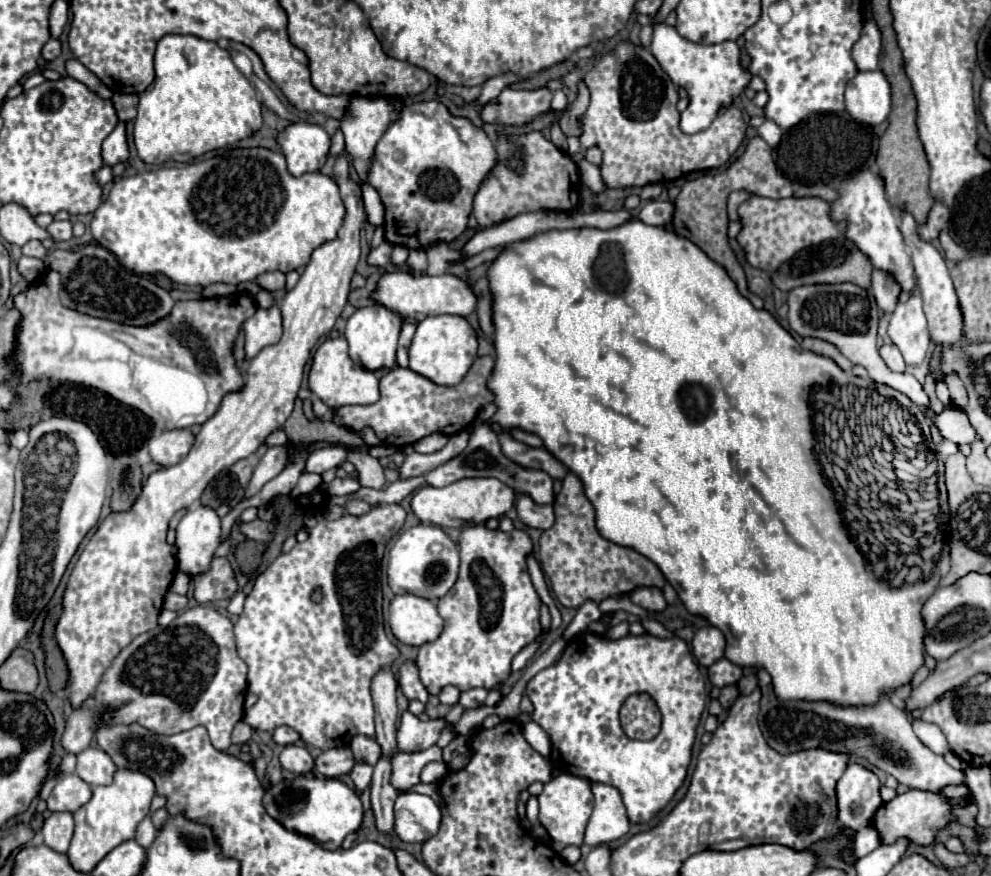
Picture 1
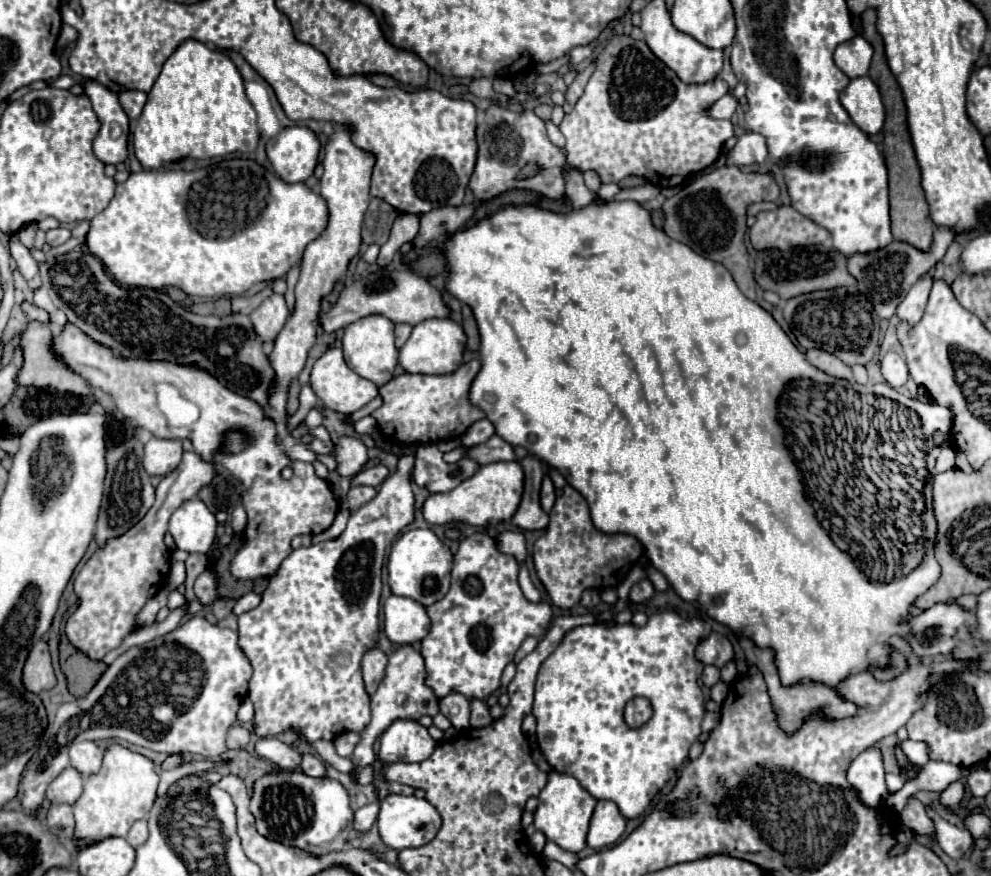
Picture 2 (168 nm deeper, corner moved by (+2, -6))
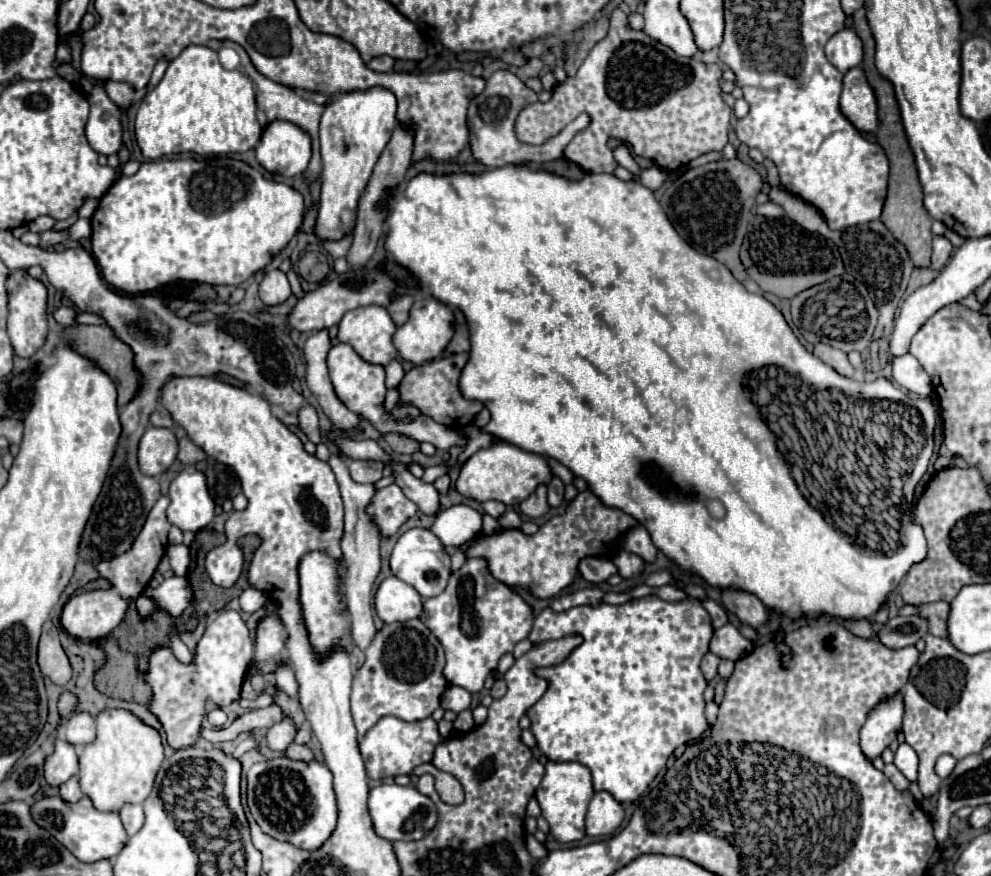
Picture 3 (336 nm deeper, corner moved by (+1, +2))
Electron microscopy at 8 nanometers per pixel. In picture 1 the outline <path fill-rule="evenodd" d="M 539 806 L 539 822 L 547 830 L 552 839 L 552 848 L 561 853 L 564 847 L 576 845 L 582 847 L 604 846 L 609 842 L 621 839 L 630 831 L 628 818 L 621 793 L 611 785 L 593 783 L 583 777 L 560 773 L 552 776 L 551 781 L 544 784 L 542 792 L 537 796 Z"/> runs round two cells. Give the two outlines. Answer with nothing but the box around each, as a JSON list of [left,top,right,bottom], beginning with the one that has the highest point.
[[537,773,594,853],[584,782,631,848]]

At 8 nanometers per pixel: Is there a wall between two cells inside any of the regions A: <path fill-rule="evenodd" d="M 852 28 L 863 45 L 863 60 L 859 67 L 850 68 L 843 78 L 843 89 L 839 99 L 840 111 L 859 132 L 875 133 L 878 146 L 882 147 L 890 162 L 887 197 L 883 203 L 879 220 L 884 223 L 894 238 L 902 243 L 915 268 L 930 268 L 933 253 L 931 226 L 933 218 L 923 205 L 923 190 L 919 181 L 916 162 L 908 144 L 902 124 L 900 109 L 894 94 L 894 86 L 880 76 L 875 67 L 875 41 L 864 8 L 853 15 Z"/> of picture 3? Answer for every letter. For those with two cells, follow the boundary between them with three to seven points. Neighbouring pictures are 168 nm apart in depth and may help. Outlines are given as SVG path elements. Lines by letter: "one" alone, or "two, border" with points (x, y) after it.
A: two, border (861, 66), (860, 68), (865, 75), (866, 81), (874, 94), (878, 122), (876, 132)

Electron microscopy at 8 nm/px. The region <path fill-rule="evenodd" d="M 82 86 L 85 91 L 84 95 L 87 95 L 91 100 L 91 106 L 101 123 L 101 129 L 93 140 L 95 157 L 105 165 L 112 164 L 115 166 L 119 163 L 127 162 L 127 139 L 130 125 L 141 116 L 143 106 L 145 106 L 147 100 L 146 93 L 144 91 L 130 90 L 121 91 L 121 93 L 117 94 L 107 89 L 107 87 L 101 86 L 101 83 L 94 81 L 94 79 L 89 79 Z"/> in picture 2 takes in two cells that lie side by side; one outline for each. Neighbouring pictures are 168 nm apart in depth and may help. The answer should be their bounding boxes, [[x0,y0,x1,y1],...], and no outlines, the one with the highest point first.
[[82,79,132,165],[118,91,147,122]]

